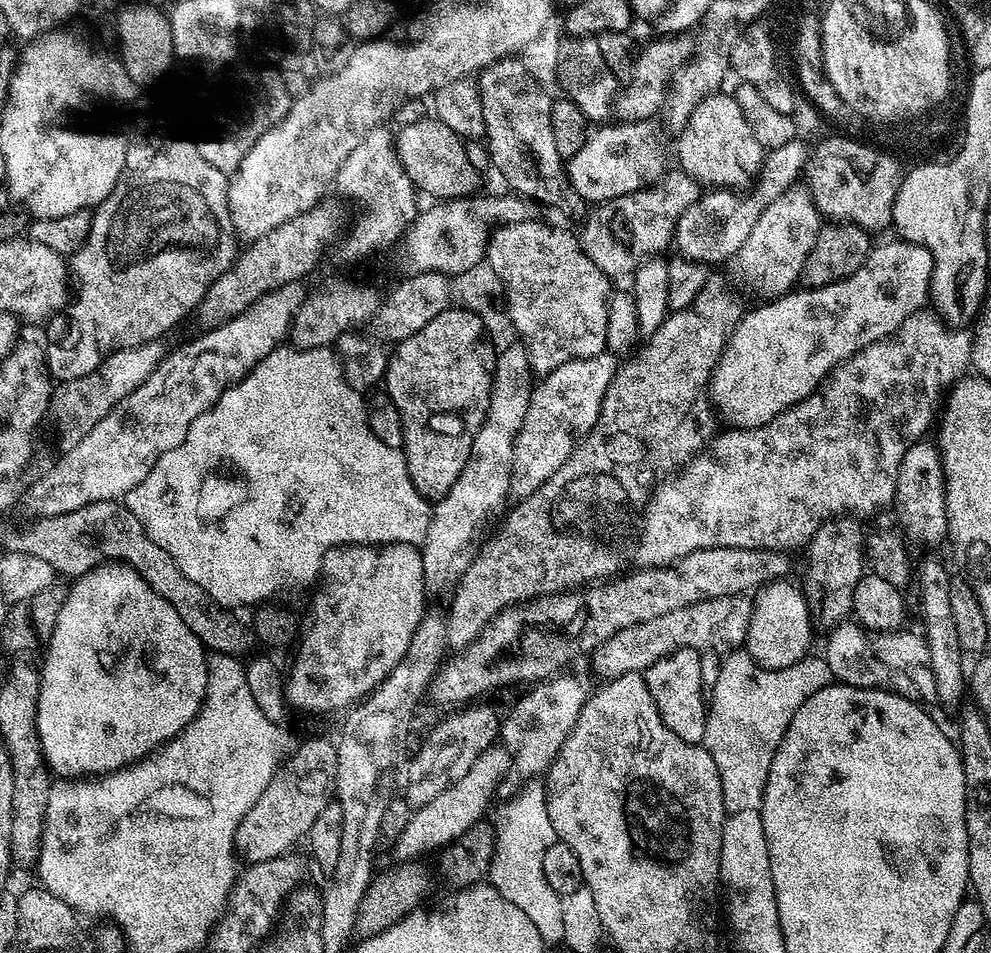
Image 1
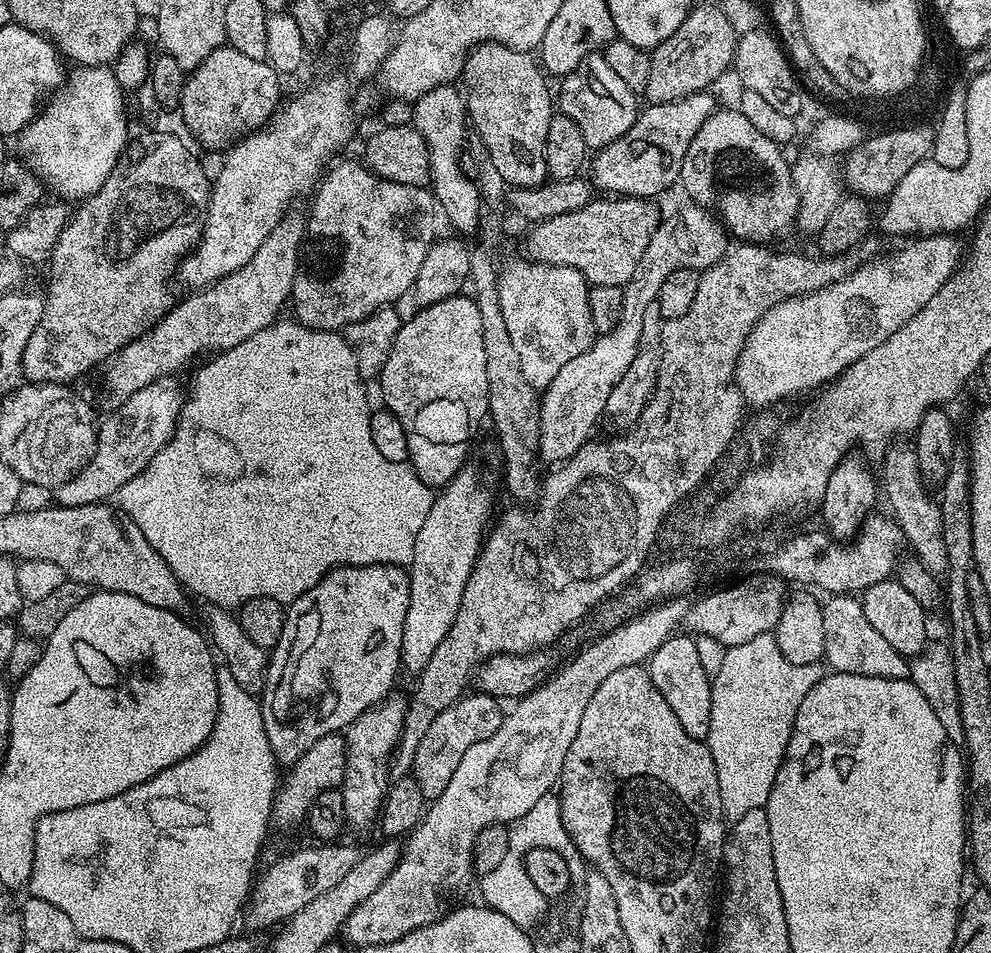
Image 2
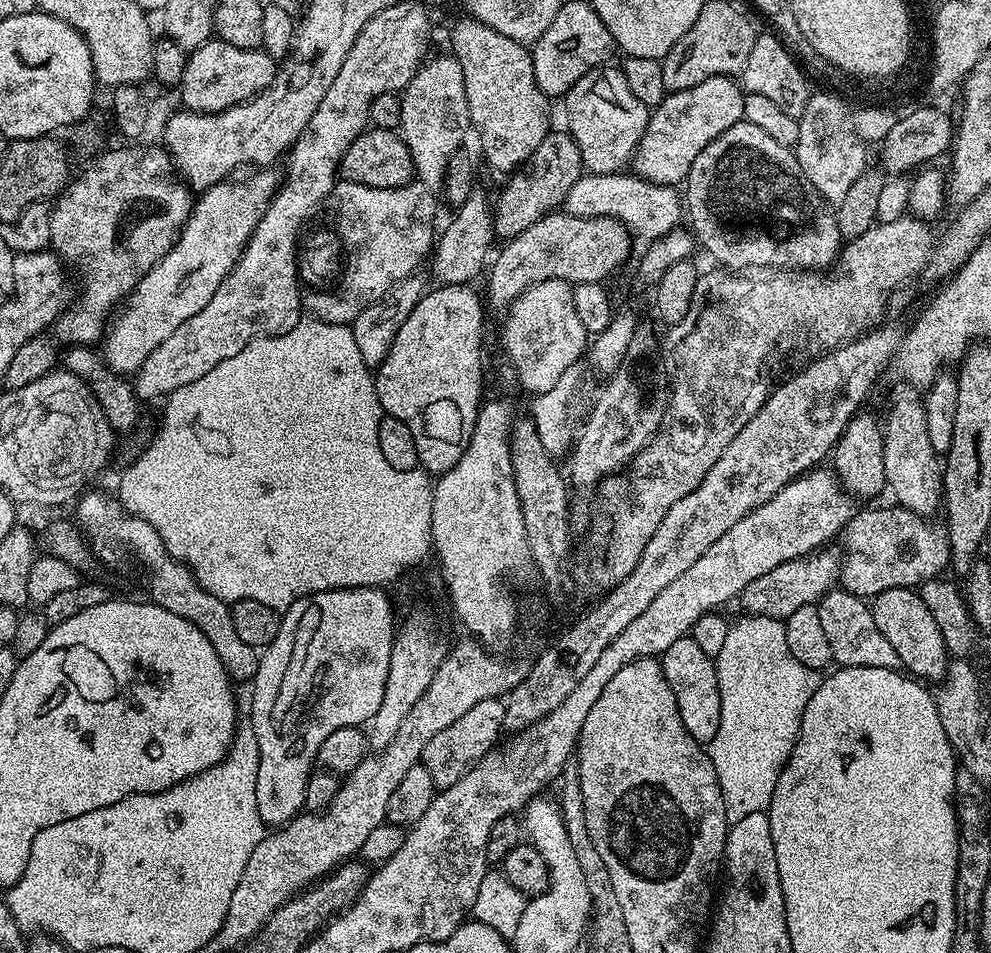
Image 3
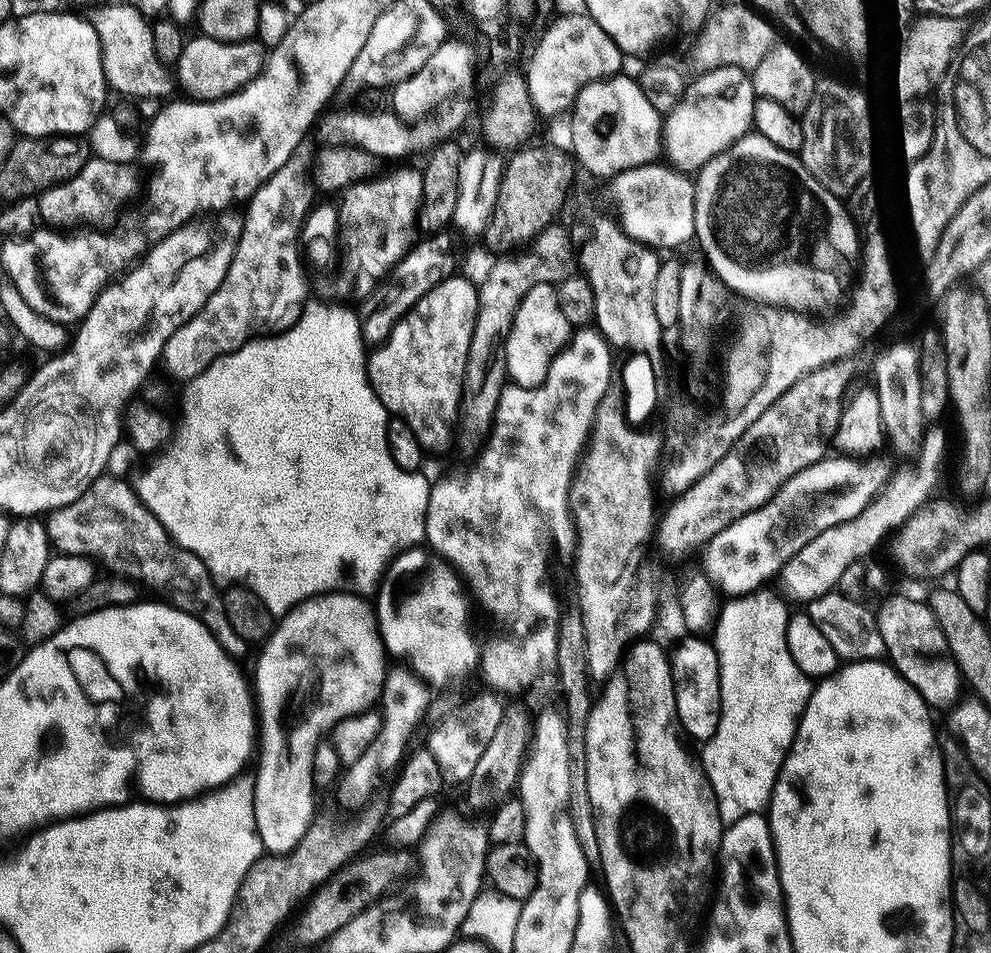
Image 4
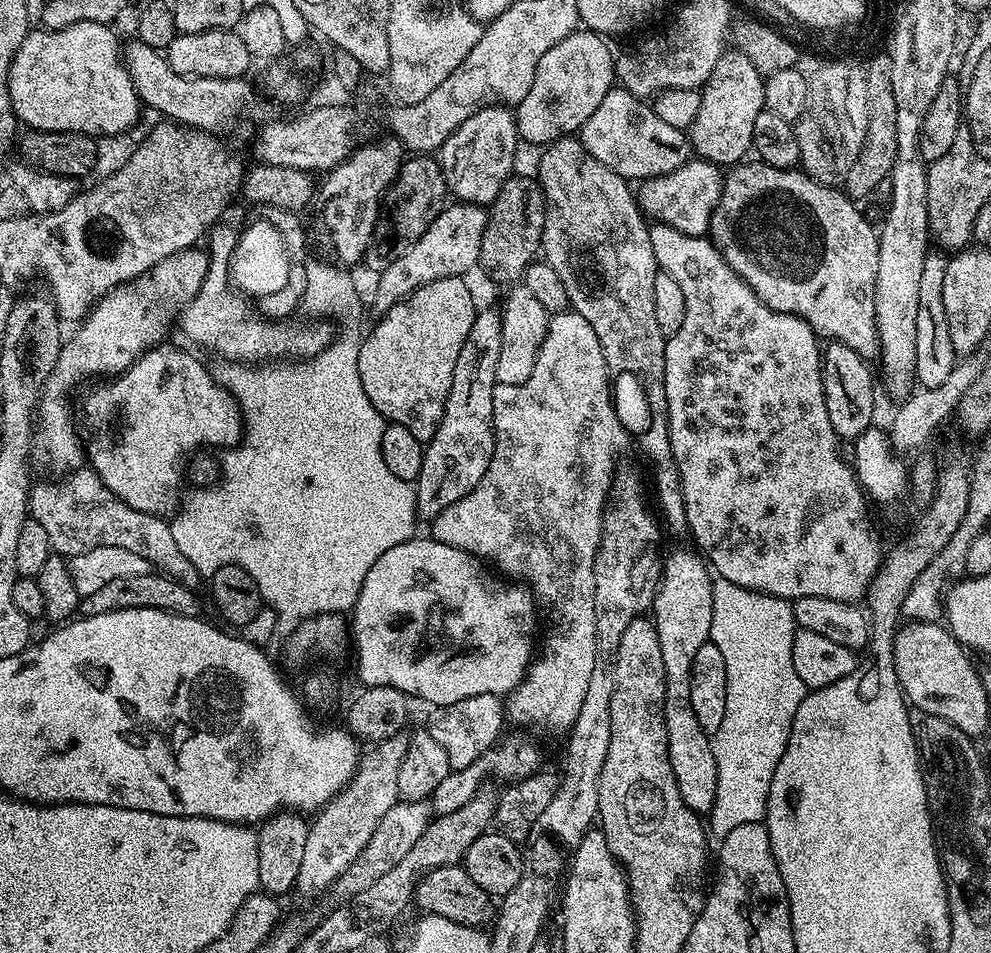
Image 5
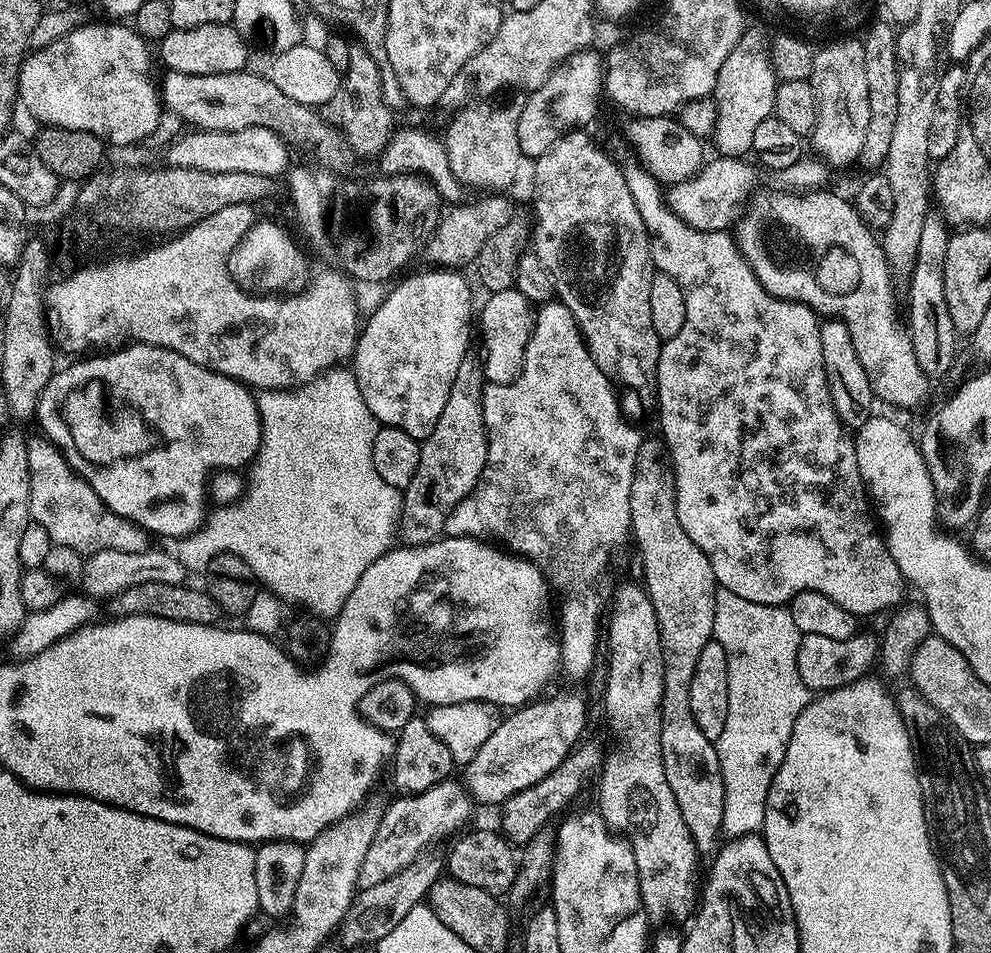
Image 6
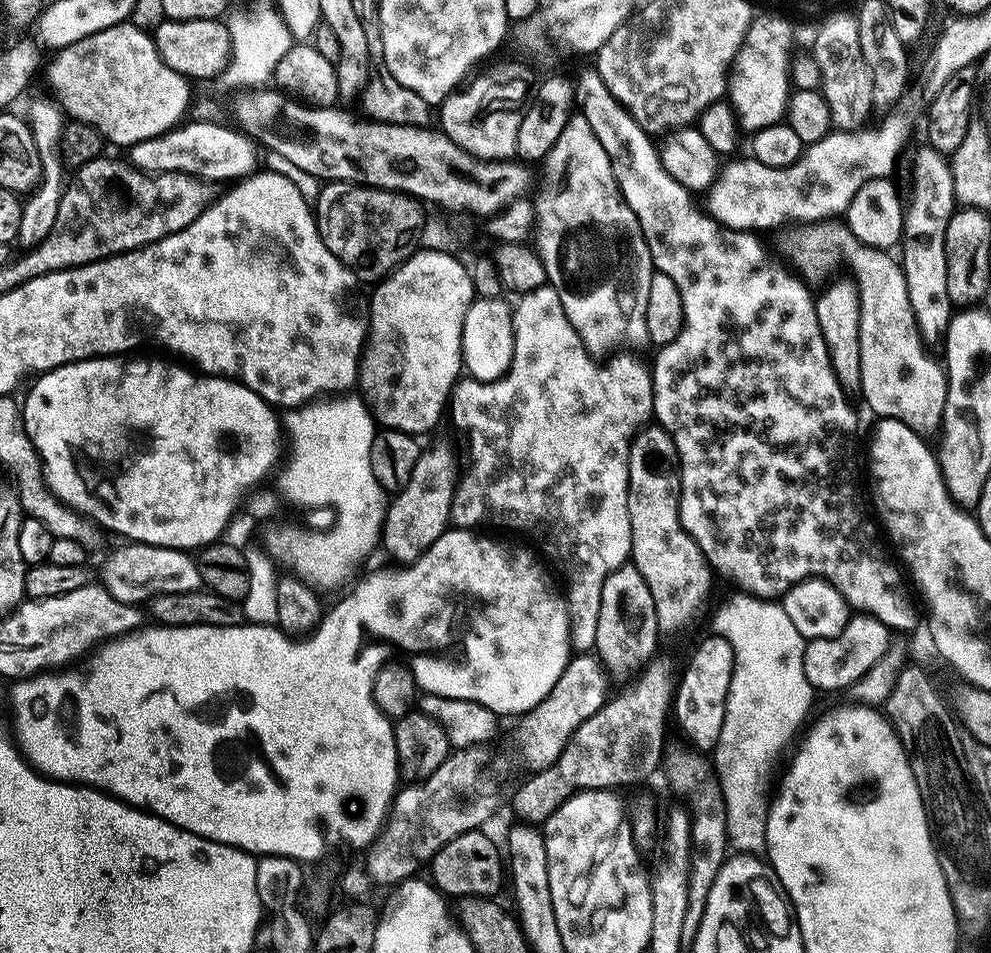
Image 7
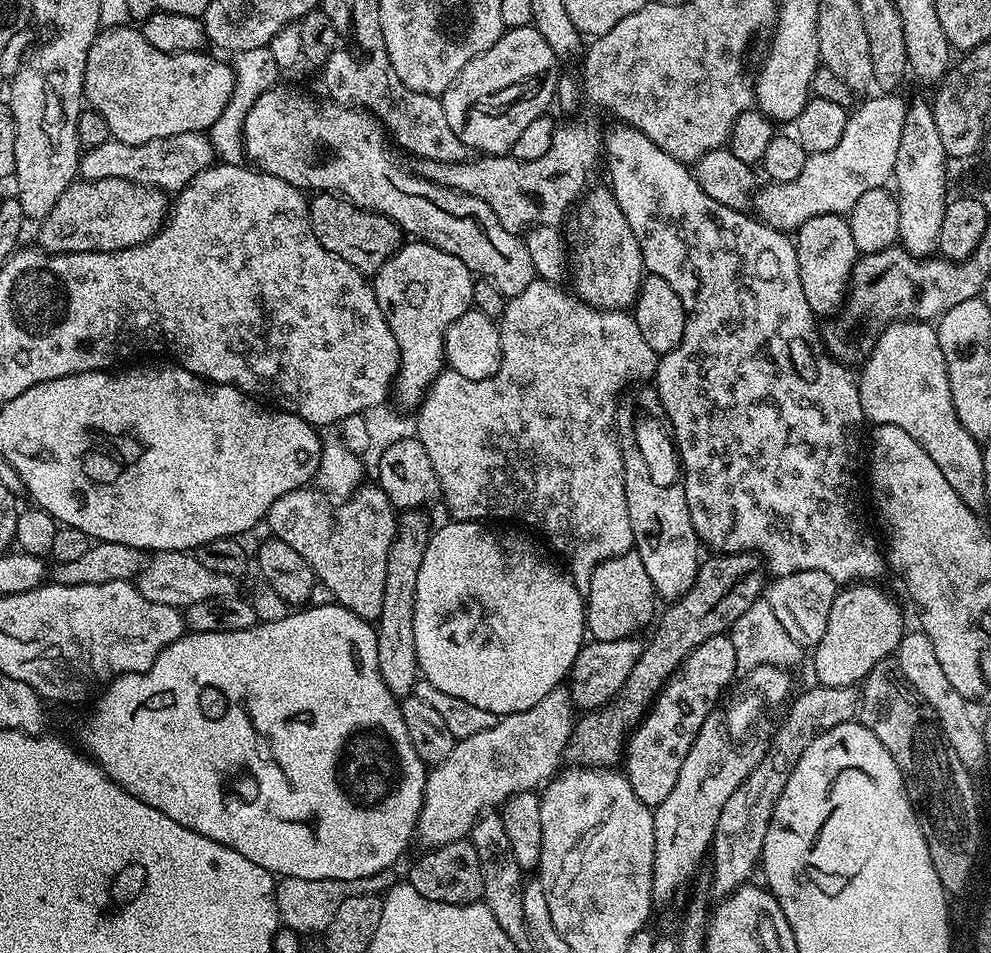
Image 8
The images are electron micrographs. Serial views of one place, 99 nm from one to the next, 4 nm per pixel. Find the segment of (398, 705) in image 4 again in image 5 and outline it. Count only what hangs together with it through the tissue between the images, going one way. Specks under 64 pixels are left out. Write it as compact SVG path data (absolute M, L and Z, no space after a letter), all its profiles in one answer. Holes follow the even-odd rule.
M402 731L397 736L373 744L361 755L360 764L350 782L329 804L315 813L308 826L306 850L302 853L302 866L298 870L295 891L304 896L320 896L331 889L336 880L352 865L354 858L366 850L366 842L374 838L378 822L400 800L398 773L406 757L409 733Z

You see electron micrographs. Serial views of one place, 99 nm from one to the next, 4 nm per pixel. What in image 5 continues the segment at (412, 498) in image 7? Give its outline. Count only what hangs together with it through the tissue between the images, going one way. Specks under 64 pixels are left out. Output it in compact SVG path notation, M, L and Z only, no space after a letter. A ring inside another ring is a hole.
M481 307L474 318L474 326L470 326L470 334L466 334L466 342L462 342L462 354L458 354L458 362L454 362L454 378L450 382L450 394L446 398L446 406L442 414L442 422L438 422L438 430L434 438L424 444L422 470L414 482L416 490L416 514L421 521L430 522L446 506L454 506L486 474L492 457L492 447L496 445L496 429L492 427L492 411L494 410L494 390L496 389L496 367L498 354L502 350L502 326L500 313L494 307Z

